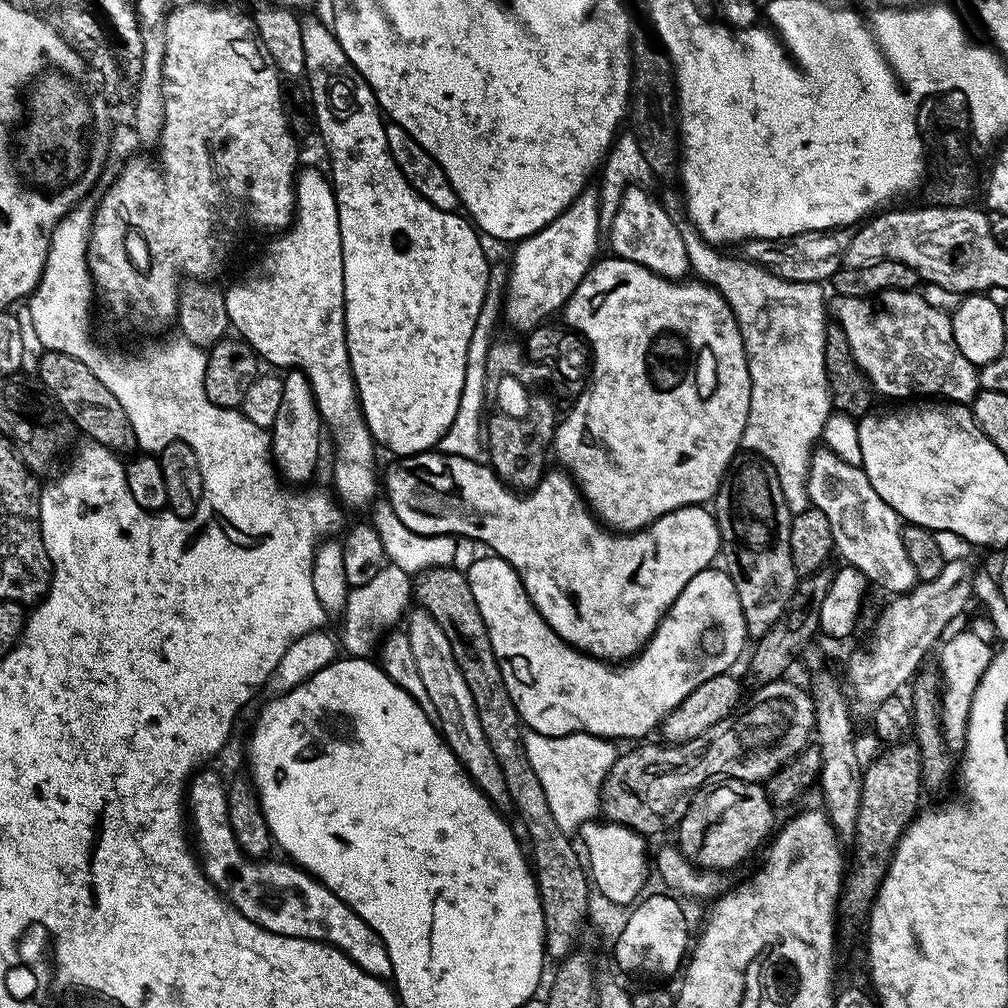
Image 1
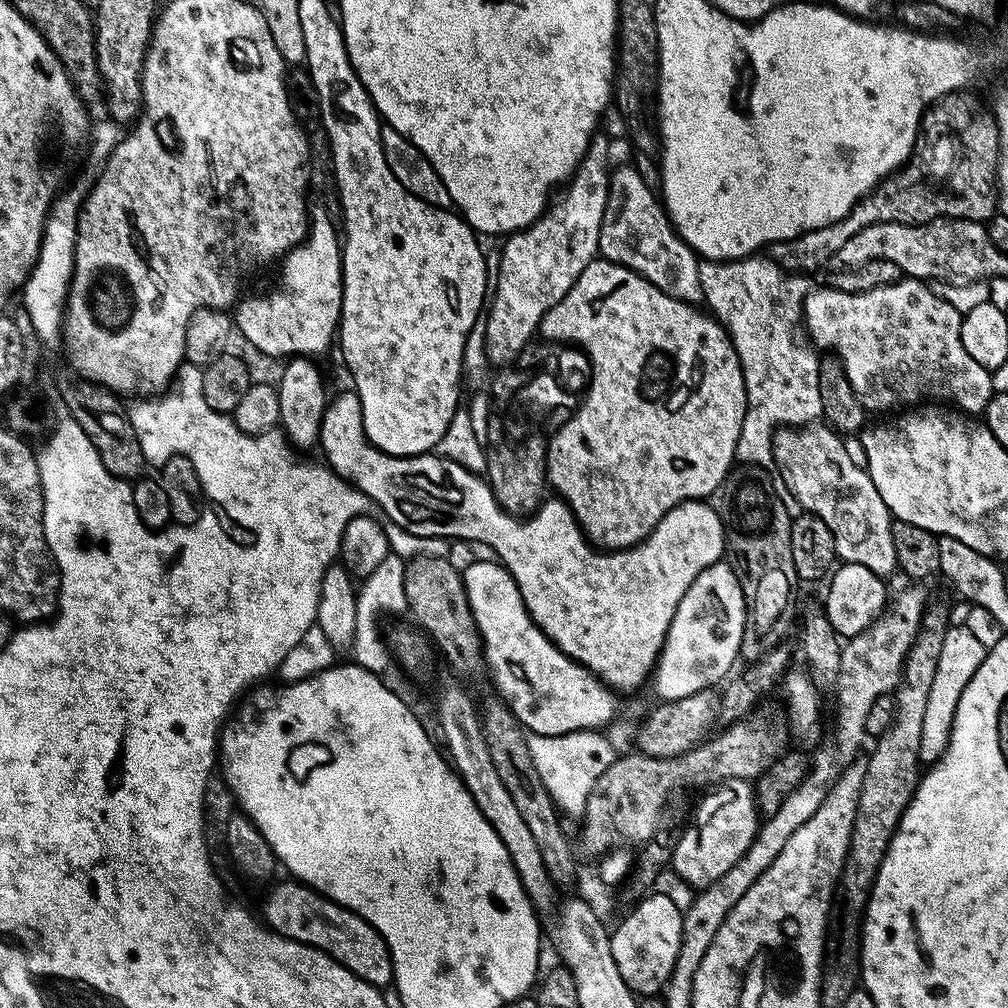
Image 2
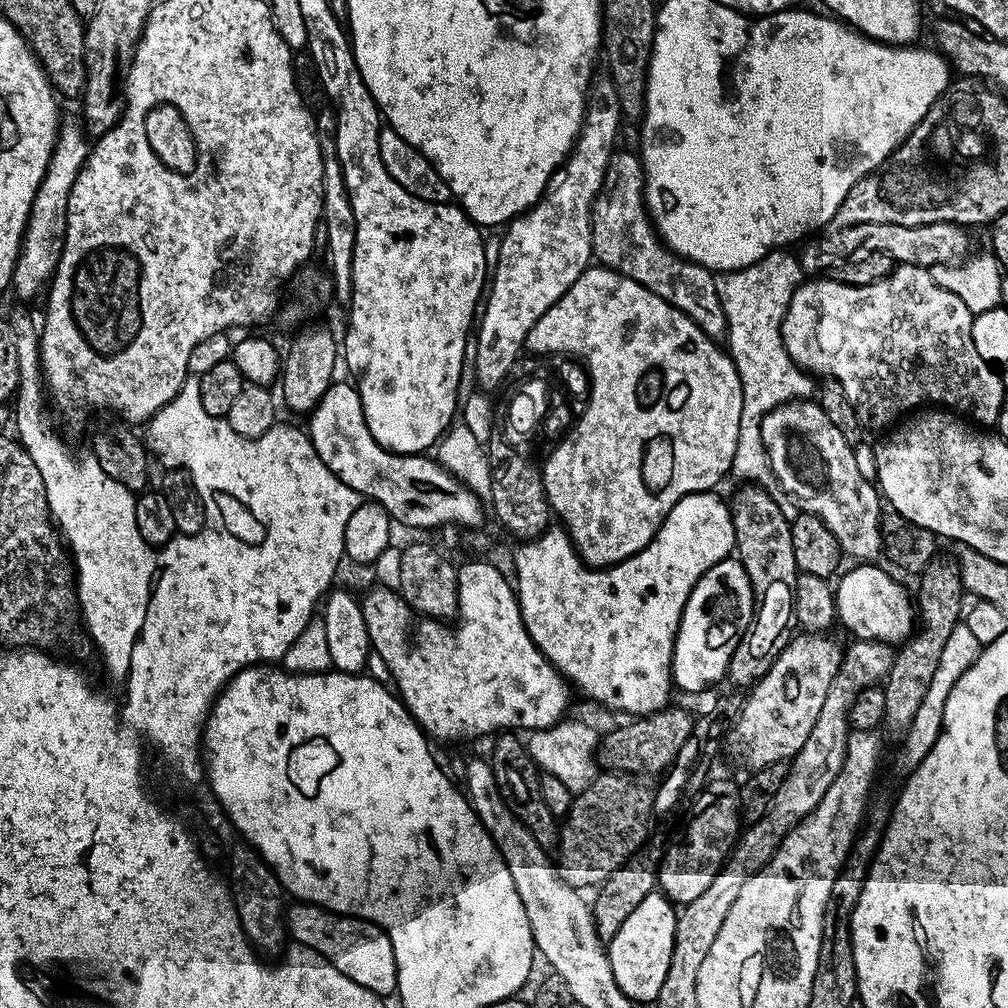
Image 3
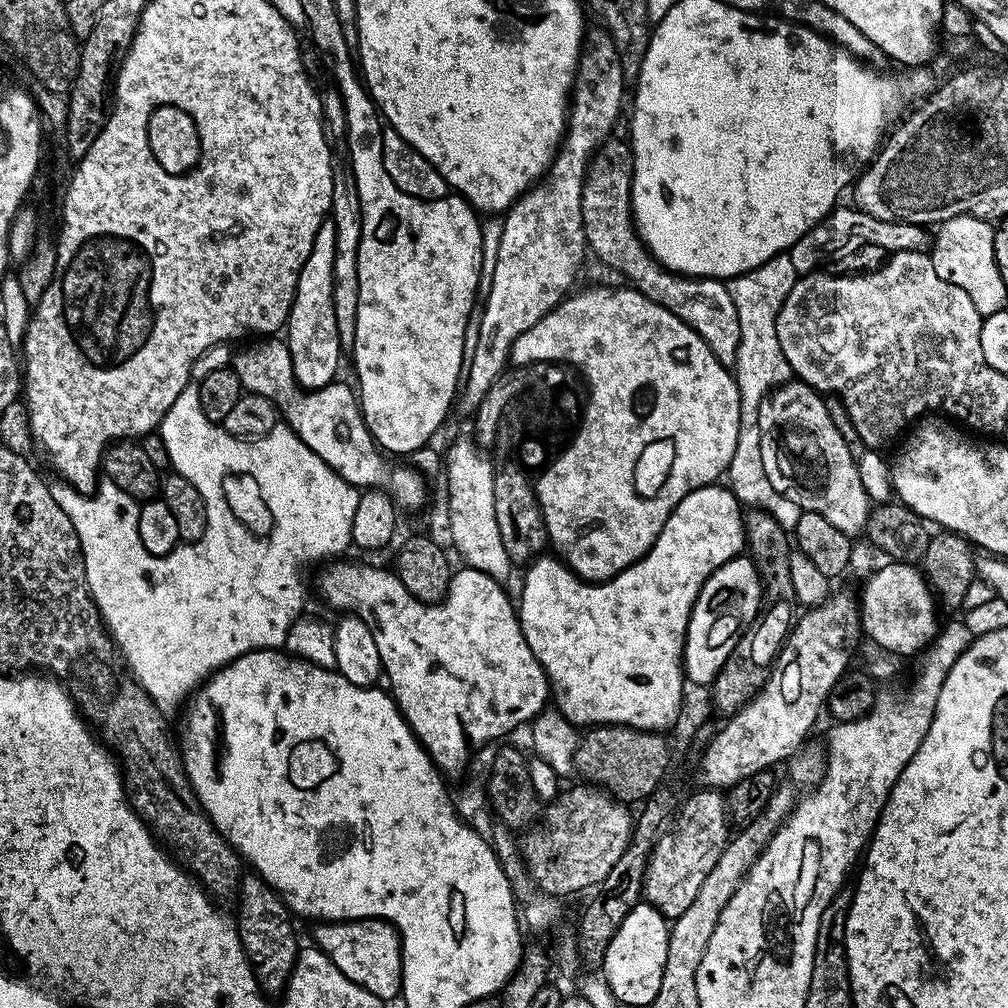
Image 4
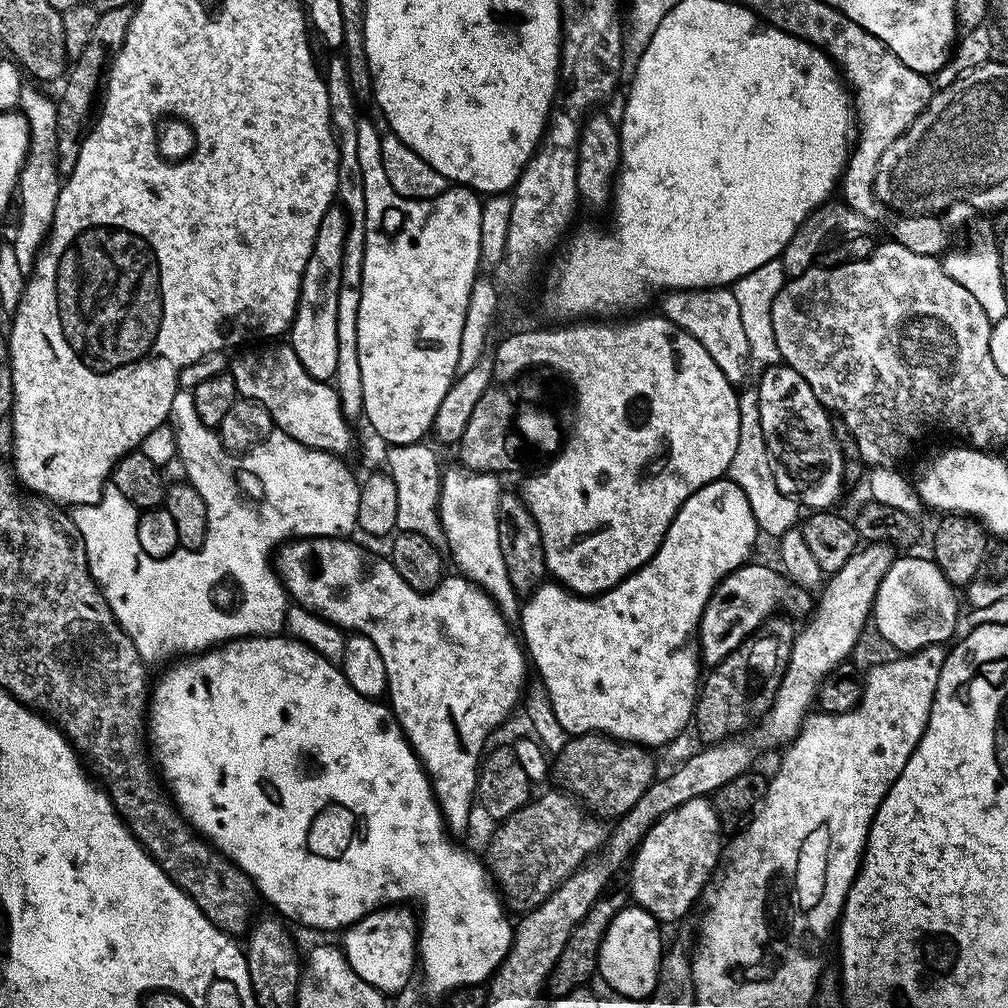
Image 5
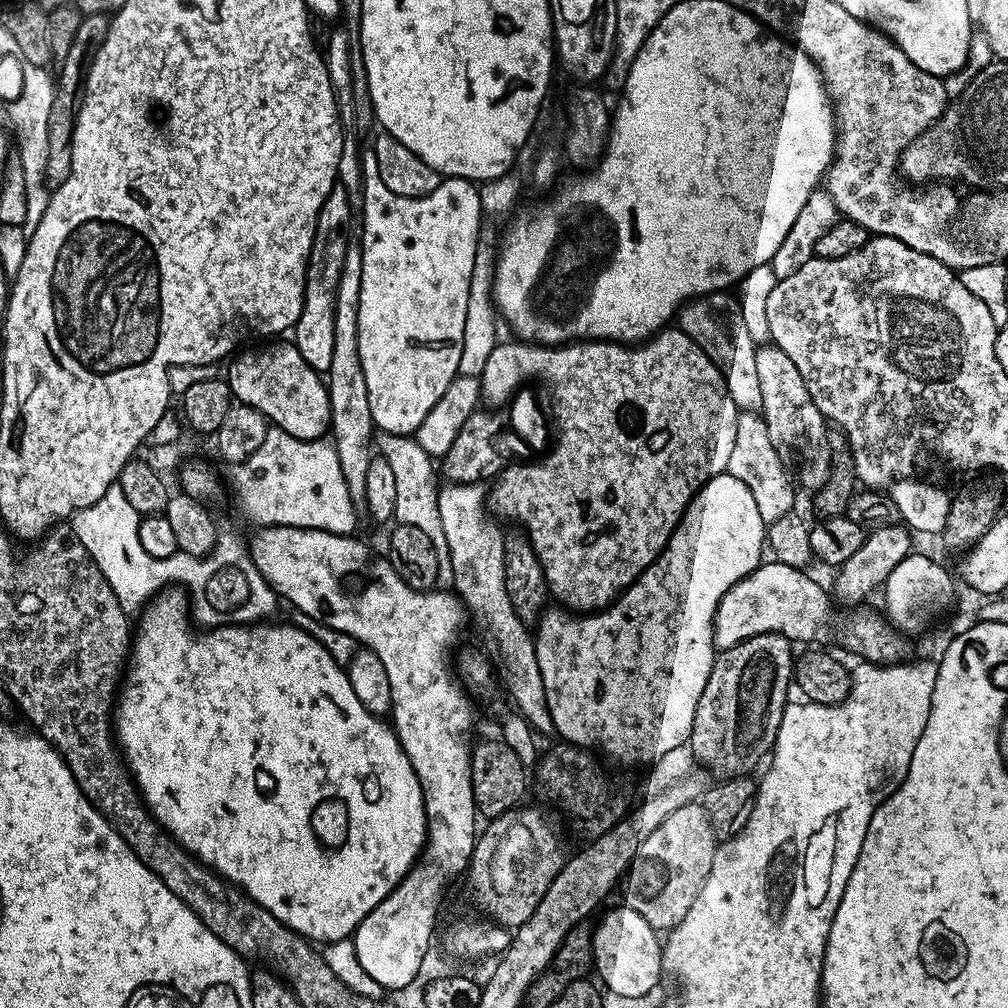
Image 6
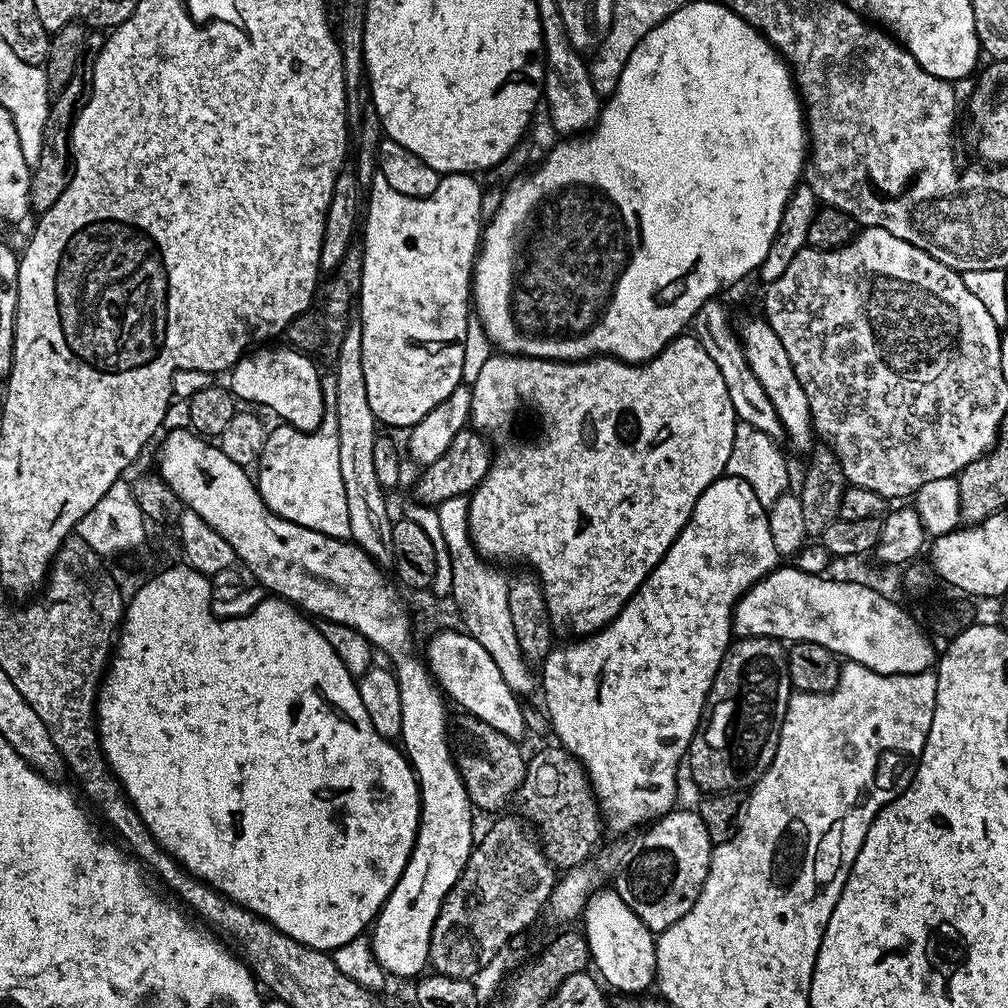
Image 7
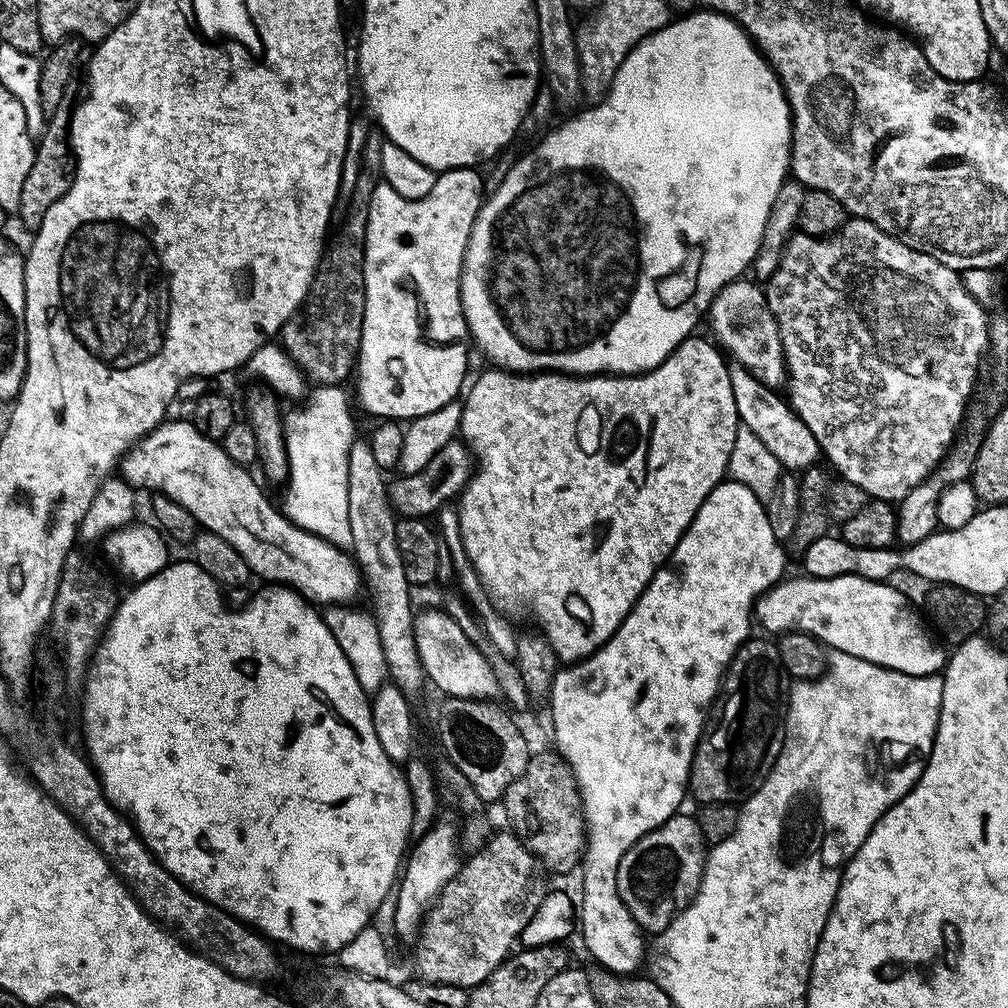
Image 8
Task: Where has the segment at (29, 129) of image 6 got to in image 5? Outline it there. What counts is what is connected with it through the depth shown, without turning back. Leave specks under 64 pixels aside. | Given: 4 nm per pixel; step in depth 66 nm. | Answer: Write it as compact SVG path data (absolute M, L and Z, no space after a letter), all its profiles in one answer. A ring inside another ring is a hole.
M30 86L21 92L19 109L28 122L28 152L19 174L17 184L17 201L20 200L20 218L12 243L20 271L26 276L31 275L35 268L36 258L40 249L47 241L52 228L54 210L57 208L57 198L60 193L62 178L57 170L57 110L55 101L35 92Z

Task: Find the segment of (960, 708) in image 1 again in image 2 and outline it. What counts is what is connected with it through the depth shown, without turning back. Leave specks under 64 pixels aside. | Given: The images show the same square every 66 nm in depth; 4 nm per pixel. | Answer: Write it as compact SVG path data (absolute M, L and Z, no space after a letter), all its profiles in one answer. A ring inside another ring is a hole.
M949 627L946 638L942 642L942 658L938 658L938 674L934 674L934 686L930 686L930 702L926 702L926 718L922 722L920 758L925 765L935 764L944 752L952 733L958 698L962 698L962 690L966 690L966 682L974 678L974 670L982 666L985 651L986 649L966 627Z

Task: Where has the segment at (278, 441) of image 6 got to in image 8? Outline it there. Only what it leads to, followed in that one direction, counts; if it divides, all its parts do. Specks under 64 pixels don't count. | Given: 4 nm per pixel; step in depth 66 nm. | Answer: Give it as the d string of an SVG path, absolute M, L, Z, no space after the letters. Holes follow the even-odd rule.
M325 384L311 389L307 397L308 405L283 417L284 441L288 447L288 479L284 492L282 511L299 528L321 536L337 546L351 545L350 498L348 497L348 455L350 446L358 438L356 426L352 422L352 408L348 396L339 384Z

